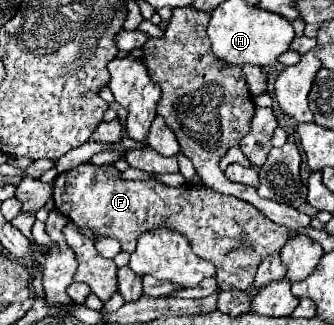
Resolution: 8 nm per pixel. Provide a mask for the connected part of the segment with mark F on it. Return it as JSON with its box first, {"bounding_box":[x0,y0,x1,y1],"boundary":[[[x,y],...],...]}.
{"bounding_box":[52,162,290,290],"boundary":[[[86,162],[60,174],[54,182],[52,198],[60,214],[78,226],[90,228],[96,236],[116,238],[128,254],[136,250],[136,240],[146,230],[162,226],[180,232],[188,238],[196,256],[216,266],[220,290],[246,290],[252,286],[262,260],[280,252],[290,238],[284,226],[274,224],[256,206],[240,198],[214,192],[202,184],[170,188],[158,180],[126,180],[114,164],[96,166]]]}

